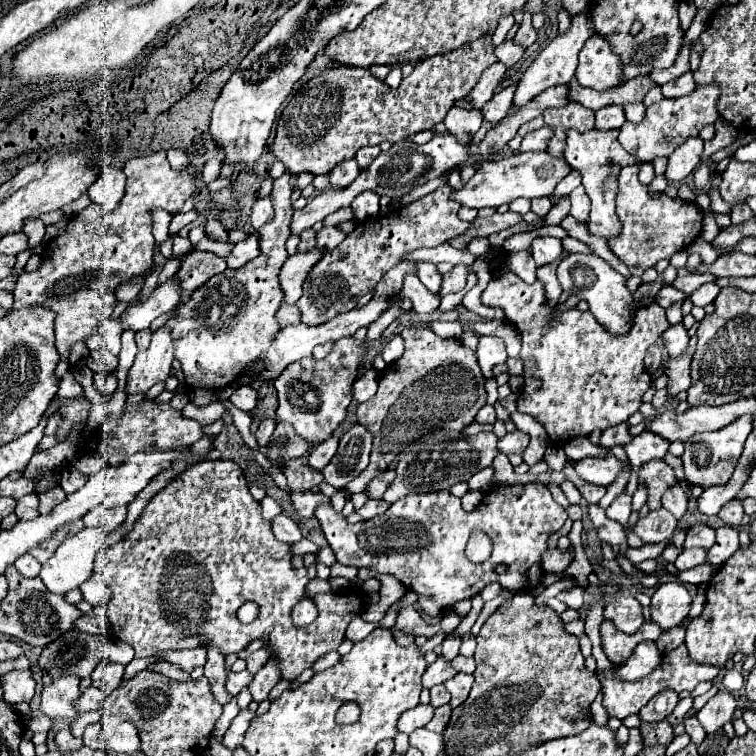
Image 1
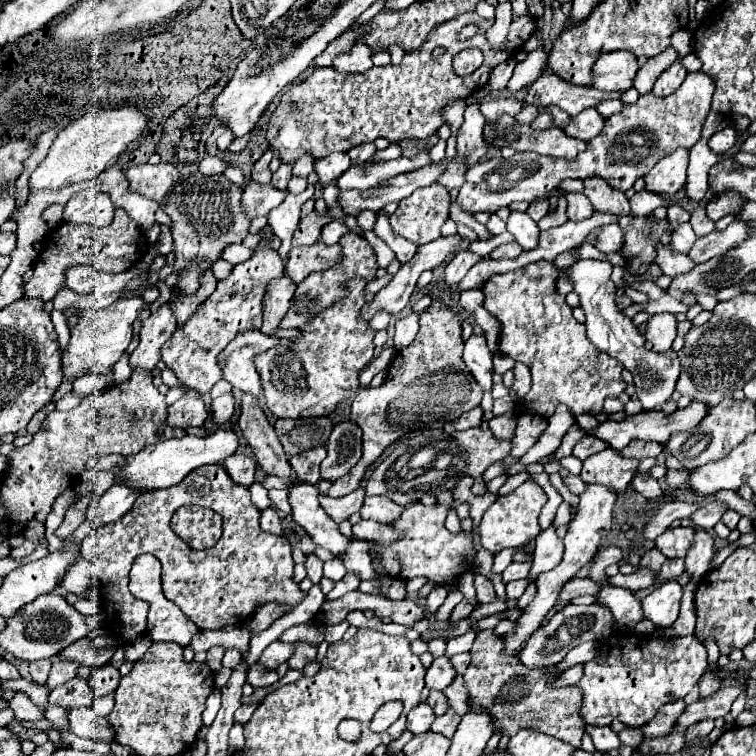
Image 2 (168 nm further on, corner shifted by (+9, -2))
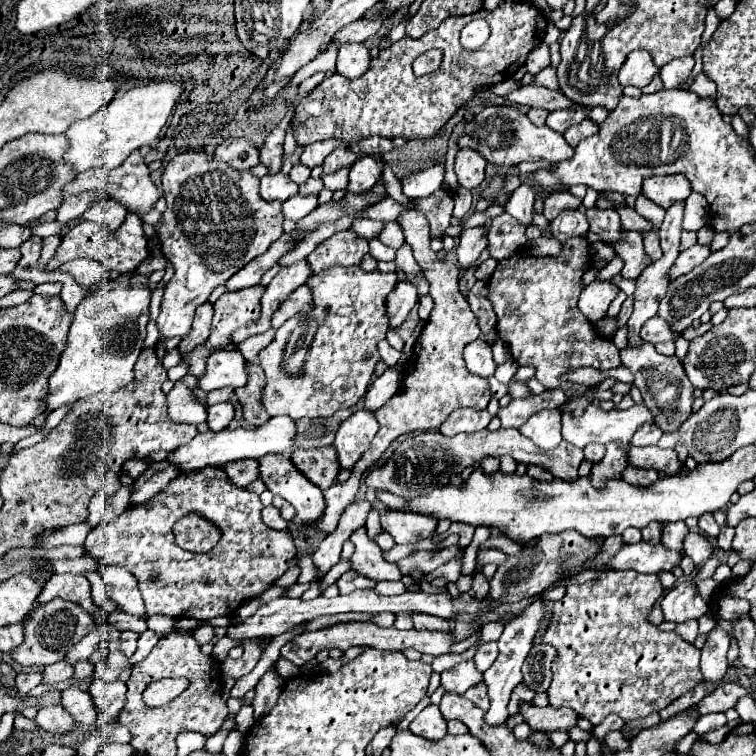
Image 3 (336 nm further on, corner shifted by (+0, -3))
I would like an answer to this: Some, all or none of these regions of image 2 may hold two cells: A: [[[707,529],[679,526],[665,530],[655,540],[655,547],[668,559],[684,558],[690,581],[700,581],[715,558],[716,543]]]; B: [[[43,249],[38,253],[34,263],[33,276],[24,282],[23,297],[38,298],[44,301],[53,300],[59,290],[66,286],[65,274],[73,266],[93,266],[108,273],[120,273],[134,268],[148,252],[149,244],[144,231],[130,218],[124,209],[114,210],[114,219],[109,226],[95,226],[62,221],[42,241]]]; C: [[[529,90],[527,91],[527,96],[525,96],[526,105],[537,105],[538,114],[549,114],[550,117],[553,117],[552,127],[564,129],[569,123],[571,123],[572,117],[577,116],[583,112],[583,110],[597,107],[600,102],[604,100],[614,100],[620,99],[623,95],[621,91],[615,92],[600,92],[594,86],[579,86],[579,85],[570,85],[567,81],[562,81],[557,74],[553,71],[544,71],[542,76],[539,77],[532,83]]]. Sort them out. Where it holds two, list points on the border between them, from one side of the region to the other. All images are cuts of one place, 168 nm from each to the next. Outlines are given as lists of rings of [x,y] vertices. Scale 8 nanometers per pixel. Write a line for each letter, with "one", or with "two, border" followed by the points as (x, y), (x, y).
A: two, border (696, 528), (692, 543), (688, 547), (684, 559)
B: one
C: two, border (537, 105), (556, 105), (571, 117)

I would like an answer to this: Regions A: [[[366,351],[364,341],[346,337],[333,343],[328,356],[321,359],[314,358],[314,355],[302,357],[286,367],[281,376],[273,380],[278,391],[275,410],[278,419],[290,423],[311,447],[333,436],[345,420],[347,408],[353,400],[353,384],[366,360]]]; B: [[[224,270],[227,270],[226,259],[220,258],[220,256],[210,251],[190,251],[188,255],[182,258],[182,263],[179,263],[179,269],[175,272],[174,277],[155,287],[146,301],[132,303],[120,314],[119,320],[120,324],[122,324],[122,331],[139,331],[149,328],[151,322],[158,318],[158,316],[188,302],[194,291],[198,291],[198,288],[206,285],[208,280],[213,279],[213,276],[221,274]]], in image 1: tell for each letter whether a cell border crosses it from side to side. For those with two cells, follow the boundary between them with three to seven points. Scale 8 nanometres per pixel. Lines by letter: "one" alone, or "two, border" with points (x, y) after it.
A: one
B: two, border (173, 277), (178, 287), (181, 303)

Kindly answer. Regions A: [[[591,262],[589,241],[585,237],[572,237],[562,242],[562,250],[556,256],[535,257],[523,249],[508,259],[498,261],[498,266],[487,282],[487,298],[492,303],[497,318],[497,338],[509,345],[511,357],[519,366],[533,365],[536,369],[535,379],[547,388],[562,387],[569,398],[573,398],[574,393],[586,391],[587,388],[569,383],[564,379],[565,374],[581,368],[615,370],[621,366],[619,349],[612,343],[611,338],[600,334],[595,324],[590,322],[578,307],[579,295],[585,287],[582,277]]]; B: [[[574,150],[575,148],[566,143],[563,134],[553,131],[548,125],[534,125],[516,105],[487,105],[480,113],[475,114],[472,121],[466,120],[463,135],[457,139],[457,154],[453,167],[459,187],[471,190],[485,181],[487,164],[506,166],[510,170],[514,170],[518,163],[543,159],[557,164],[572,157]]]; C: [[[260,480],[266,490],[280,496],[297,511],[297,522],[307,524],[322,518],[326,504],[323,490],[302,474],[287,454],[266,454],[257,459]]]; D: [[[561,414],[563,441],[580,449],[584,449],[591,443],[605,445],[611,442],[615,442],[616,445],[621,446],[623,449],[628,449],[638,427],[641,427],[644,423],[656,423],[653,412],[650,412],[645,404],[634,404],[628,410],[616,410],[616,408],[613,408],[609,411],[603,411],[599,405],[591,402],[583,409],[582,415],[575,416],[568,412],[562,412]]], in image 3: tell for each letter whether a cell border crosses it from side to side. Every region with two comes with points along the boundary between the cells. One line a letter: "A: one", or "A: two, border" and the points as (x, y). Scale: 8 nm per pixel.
A: one
B: two, border (457, 150), (469, 147), (475, 150), (487, 163)
C: one
D: one

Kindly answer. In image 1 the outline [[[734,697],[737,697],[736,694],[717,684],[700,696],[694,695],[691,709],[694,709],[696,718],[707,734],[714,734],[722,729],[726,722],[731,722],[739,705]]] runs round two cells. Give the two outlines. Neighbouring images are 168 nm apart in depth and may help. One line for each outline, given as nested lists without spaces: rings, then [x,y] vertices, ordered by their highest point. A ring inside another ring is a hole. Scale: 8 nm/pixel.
[[[714,684],[706,693],[700,696],[694,695],[692,703],[693,707],[691,709],[694,709],[693,711],[695,711],[695,716],[698,712],[700,712],[703,706],[706,705],[706,702],[708,702],[708,700],[712,698],[712,696],[714,696],[714,694],[716,694],[716,692],[718,692],[721,688],[721,686]]]
[[[721,688],[696,714],[696,718],[698,718],[700,725],[705,728],[707,734],[714,734],[722,729],[726,722],[731,722],[734,711],[739,705],[734,697],[737,697],[736,694]]]

